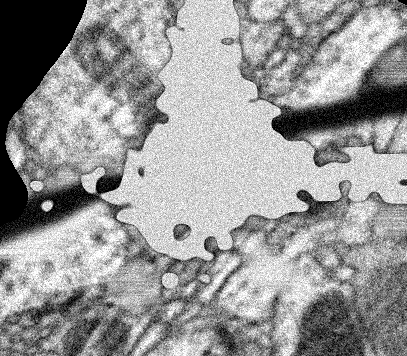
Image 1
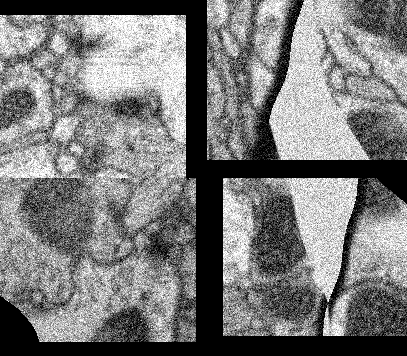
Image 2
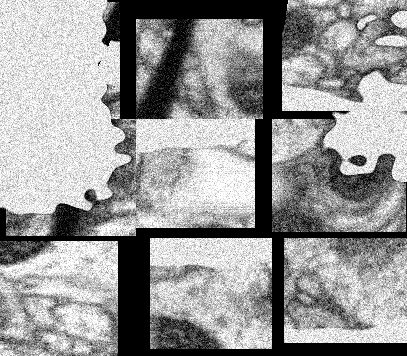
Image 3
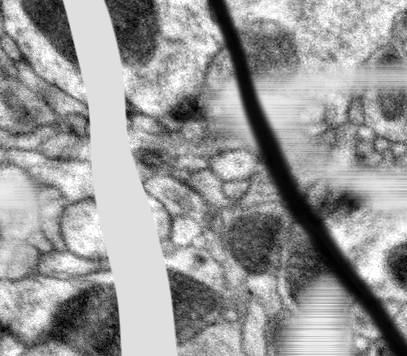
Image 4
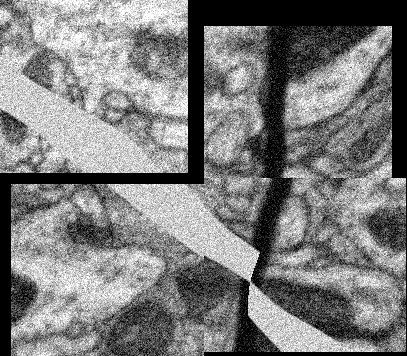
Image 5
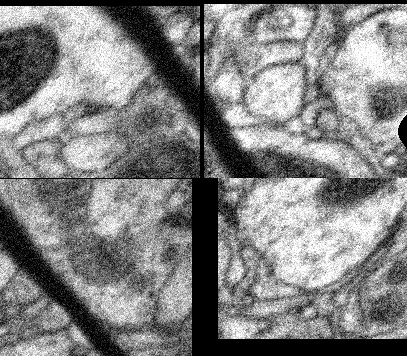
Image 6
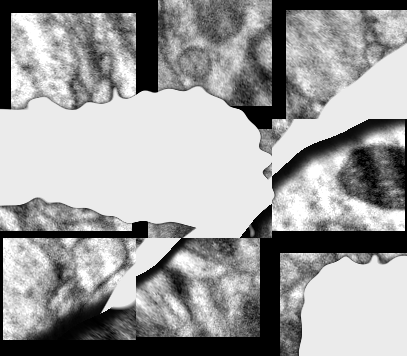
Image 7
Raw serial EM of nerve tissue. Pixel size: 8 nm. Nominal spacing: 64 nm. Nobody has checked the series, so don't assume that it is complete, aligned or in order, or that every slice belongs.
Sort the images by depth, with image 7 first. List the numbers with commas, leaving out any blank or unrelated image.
7, 1, 6, 3, 5, 4, 2

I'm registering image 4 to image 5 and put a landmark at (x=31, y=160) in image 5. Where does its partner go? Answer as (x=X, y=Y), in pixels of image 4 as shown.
(x=375, y=134)

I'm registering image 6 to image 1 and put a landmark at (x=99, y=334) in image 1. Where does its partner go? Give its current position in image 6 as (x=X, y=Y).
(x=390, y=292)

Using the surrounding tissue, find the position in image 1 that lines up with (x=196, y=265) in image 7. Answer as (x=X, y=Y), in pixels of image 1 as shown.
(x=319, y=227)

